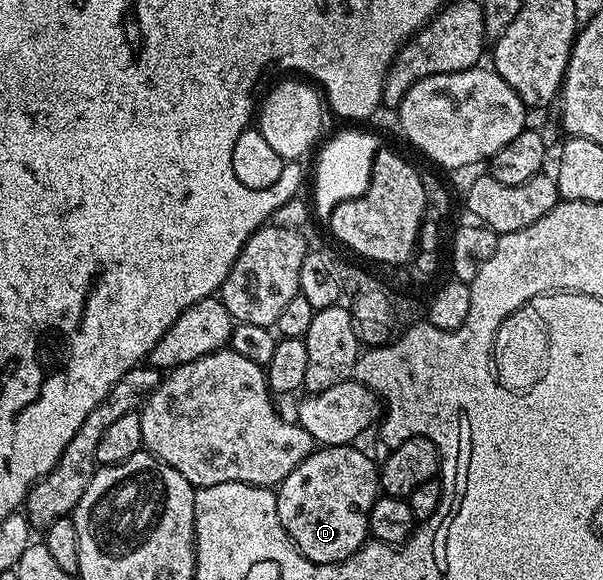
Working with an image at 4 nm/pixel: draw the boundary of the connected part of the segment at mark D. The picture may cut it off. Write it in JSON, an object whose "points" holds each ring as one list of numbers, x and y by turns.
{"points":[[329,444,316,447,304,458,301,466,292,470,277,485,277,514,281,518,281,526,289,534,295,549,315,564,339,564,349,558,358,548,362,548,369,540,369,510,373,502,381,495,379,487,379,468,362,452,350,444]]}

